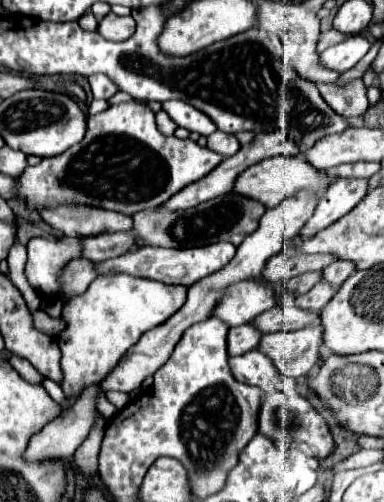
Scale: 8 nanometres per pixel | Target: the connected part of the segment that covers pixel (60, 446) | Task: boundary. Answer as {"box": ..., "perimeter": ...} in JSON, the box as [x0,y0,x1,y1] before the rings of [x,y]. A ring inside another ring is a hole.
{"box":[24,384,100,462],"perimeter":[[[94,384],[94,386],[88,386],[82,396],[76,400],[76,404],[72,408],[68,408],[62,416],[54,418],[52,422],[48,422],[38,434],[34,434],[28,442],[28,448],[24,452],[24,460],[28,462],[44,462],[44,460],[68,460],[74,456],[76,448],[84,442],[84,438],[88,436],[94,420],[96,420],[96,394],[100,392],[100,386]]]}

